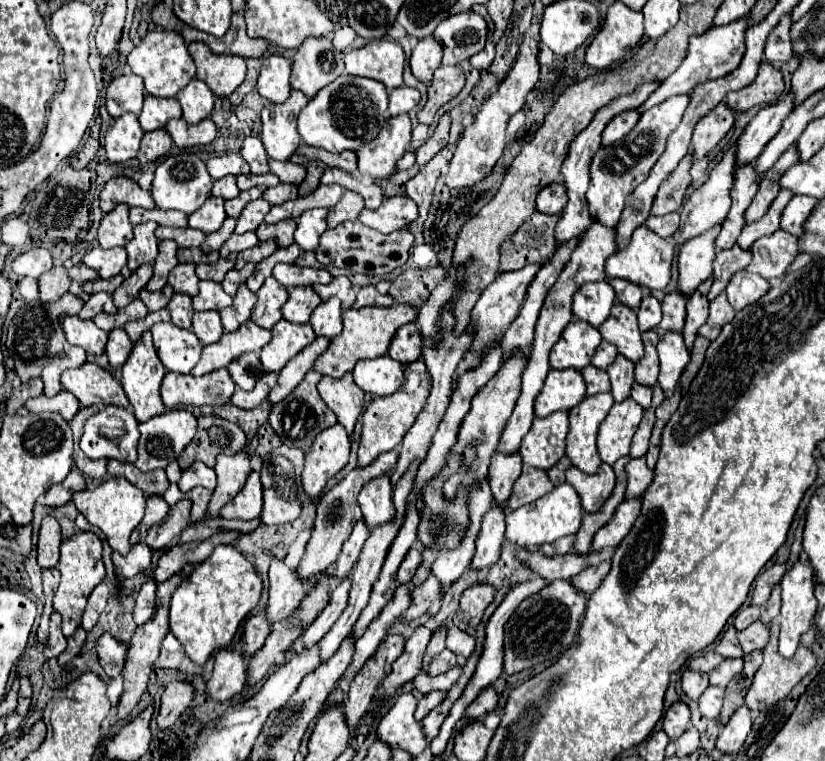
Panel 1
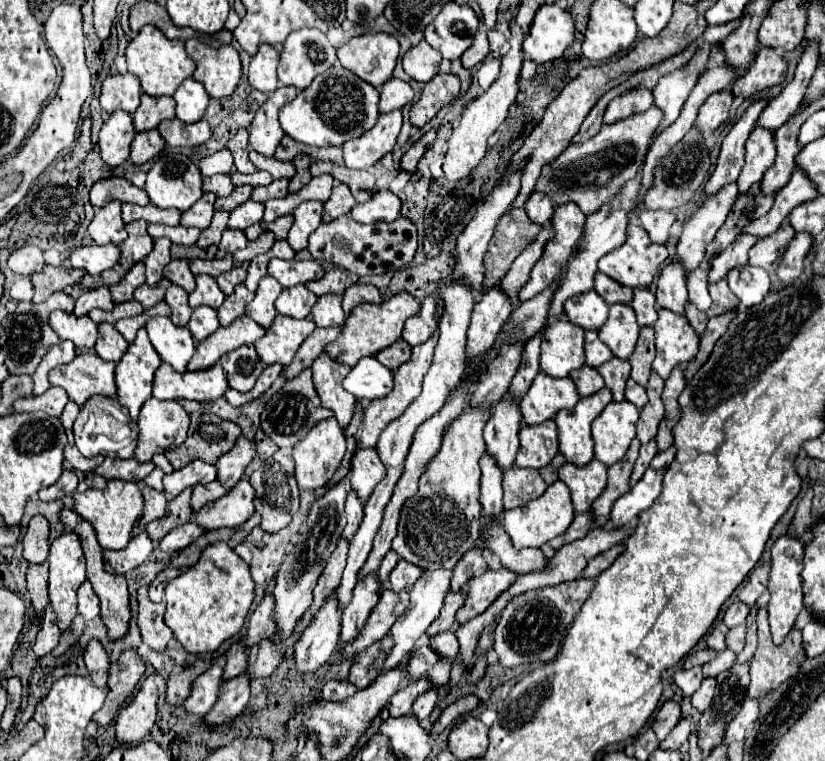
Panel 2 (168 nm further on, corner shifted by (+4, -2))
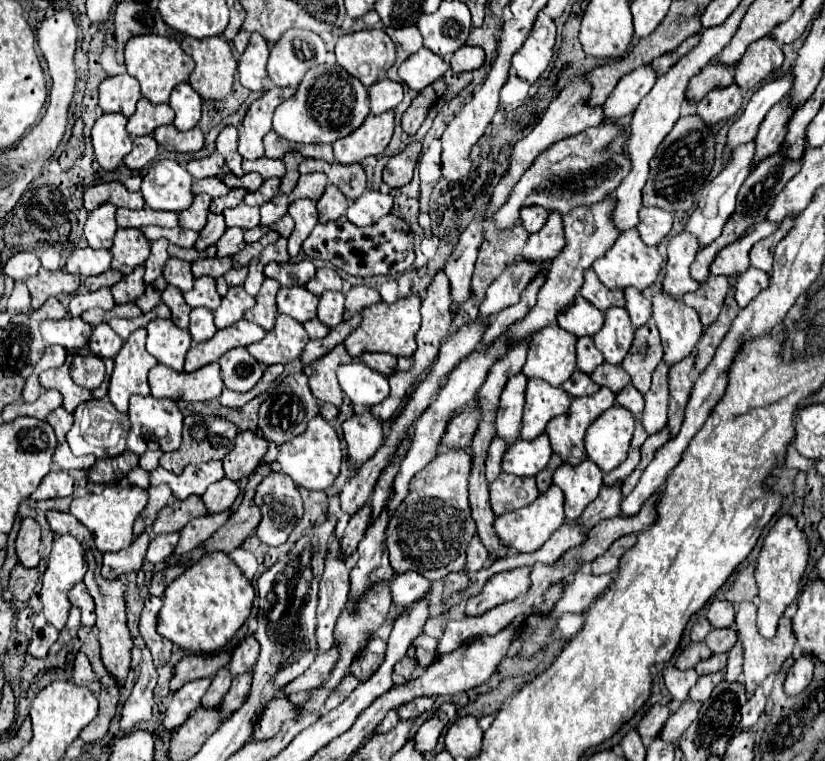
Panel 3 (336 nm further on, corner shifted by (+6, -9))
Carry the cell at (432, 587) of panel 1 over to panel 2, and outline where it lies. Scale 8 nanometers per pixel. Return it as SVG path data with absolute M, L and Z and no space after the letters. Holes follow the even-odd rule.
M385 589L379 603L371 611L371 615L369 615L365 627L363 627L363 635L357 637L351 645L345 647L343 659L353 657L359 651L367 649L371 643L383 639L391 631L393 623L407 611L407 607L409 607L409 591L407 589L403 589L399 593Z

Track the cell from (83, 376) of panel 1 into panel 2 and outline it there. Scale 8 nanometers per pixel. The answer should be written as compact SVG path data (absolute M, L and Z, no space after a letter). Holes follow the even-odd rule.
M79 353L71 363L55 367L49 373L49 381L65 389L77 405L83 405L93 395L117 395L115 363L103 361L95 353Z

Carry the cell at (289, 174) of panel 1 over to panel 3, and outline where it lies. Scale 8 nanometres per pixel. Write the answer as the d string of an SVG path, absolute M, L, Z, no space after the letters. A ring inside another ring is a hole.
M257 158L257 160L243 160L243 172L259 172L263 176L263 180L267 178L281 178L285 174L285 164L283 160L273 160L273 158Z

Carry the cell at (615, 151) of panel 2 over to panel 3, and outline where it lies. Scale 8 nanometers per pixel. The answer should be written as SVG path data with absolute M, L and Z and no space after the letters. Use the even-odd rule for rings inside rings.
M601 124L589 130L583 130L581 134L575 134L571 138L563 138L549 146L537 160L533 160L531 168L521 176L521 180L513 186L507 202L495 212L493 222L499 230L513 228L519 220L519 210L523 206L539 204L545 210L557 210L561 214L569 212L569 208L577 208L579 204L595 204L597 200L603 200L607 194L611 194L617 184L629 174L629 158L625 154L621 156L605 156L601 148L617 136L617 132L627 132L627 128L617 128L611 124Z

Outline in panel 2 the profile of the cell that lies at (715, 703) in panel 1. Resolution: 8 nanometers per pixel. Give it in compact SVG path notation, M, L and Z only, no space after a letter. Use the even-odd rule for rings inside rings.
M709 677L709 679L705 679L705 681L703 681L703 685L699 687L699 691L695 691L695 695L691 697L693 707L695 707L699 713L707 711L707 709L711 707L713 693L715 693L715 679L713 679L713 677Z

